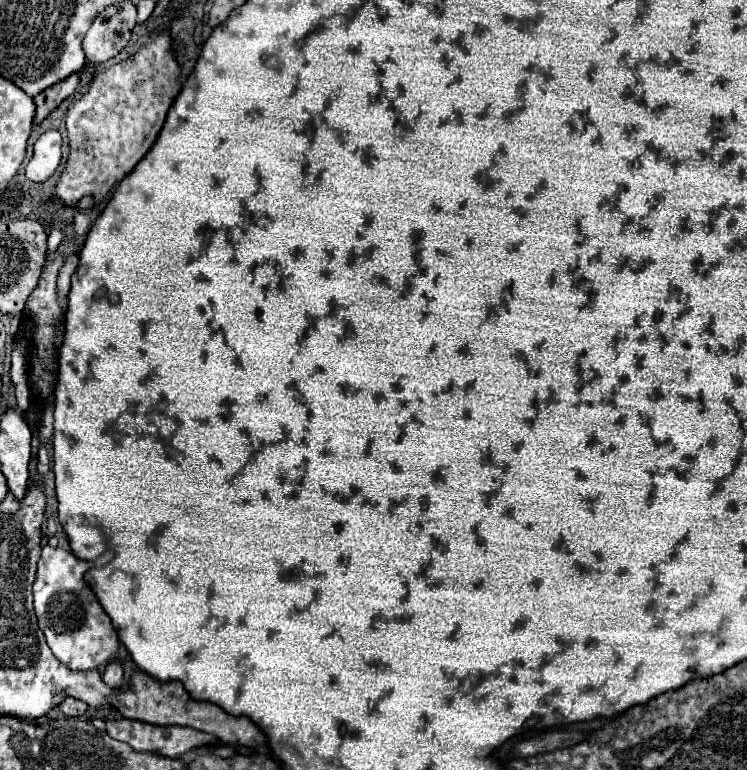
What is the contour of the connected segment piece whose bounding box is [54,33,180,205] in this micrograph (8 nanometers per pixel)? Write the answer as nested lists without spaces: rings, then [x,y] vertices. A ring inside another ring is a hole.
[[[168,33],[152,35],[152,39],[144,47],[140,47],[134,55],[130,55],[126,61],[94,73],[90,91],[66,113],[70,153],[68,153],[68,163],[54,189],[54,195],[60,201],[64,201],[66,205],[76,205],[82,195],[90,193],[96,197],[96,203],[100,203],[112,191],[112,187],[134,169],[134,165],[150,151],[166,121],[166,113],[180,91],[178,75],[180,75],[180,65],[170,53]]]

